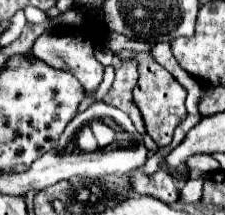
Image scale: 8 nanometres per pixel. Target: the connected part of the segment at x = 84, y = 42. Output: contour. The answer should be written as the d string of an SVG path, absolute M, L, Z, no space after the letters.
M49 30L41 34L33 44L33 54L37 58L53 64L55 68L65 68L73 72L87 92L95 92L103 78L103 66L93 56L95 42L89 36L73 30L73 34L55 36Z

